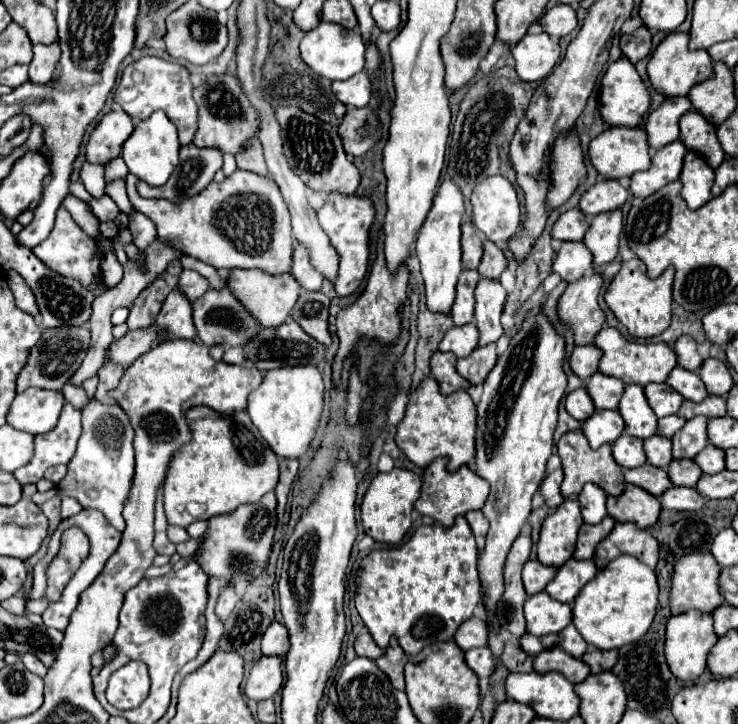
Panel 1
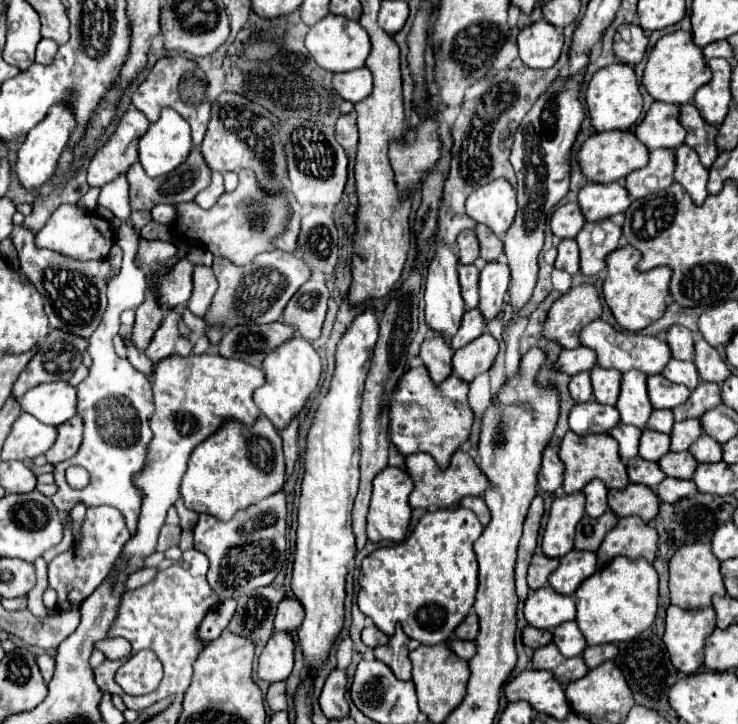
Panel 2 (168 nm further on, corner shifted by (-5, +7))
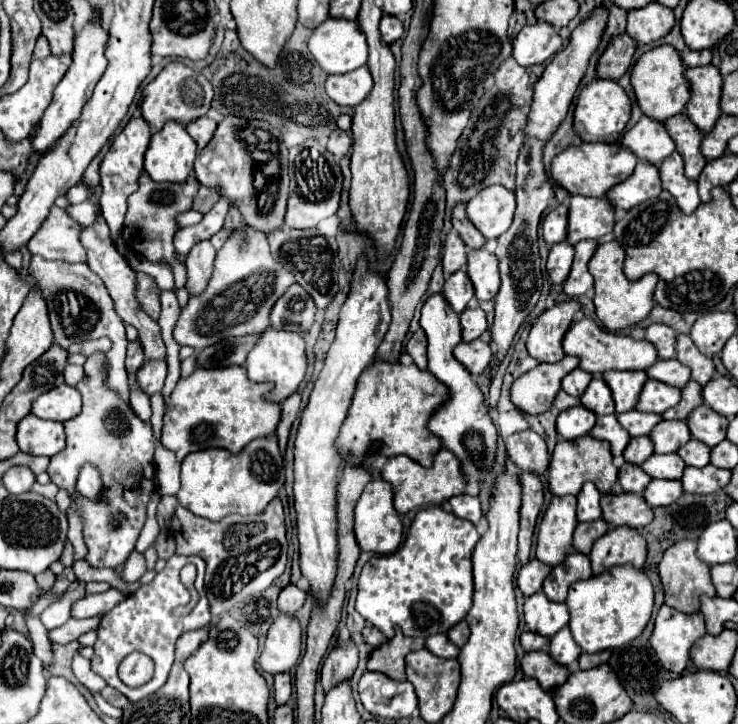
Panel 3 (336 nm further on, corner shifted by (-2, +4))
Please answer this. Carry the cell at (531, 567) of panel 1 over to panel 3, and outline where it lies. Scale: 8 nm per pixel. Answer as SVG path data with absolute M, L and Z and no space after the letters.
M530 560L520 572L518 572L518 578L516 578L516 584L518 588L524 592L524 596L532 596L536 592L542 590L542 582L546 580L546 576L550 574L550 566L542 564L540 560Z

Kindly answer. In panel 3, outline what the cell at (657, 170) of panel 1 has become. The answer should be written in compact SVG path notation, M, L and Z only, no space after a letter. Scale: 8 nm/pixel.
M638 162L632 176L628 176L622 184L616 184L608 194L608 200L614 208L630 210L632 206L658 196L662 192L662 180L658 176L658 168L654 164Z

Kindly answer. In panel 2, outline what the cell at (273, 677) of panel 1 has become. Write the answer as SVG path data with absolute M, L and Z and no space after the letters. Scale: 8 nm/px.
M275 631L273 637L267 641L263 653L259 655L257 675L269 683L285 681L293 669L295 661L295 641L289 631Z

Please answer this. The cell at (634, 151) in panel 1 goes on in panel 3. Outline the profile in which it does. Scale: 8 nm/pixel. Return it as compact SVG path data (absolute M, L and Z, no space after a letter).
M584 142L580 146L572 146L558 156L554 156L550 166L550 176L566 188L570 194L582 194L582 196L596 196L596 194L608 194L612 186L626 180L638 164L638 156L634 156L628 148L622 148L620 142L598 142L590 144Z

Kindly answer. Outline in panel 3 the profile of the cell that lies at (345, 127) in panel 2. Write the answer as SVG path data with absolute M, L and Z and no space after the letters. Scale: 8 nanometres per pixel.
M336 128L336 130L330 134L326 146L328 146L328 150L330 150L332 154L344 156L344 154L350 150L350 146L352 146L352 132L350 132L350 130L340 130L340 128Z

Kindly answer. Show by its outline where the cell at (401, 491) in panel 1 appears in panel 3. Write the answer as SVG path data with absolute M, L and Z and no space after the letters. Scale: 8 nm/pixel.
M372 480L366 484L358 504L356 504L356 524L354 532L358 538L358 544L364 552L376 552L376 554L392 554L398 550L402 542L402 522L398 518L398 512L394 510L394 492L392 484L386 484L384 480Z

